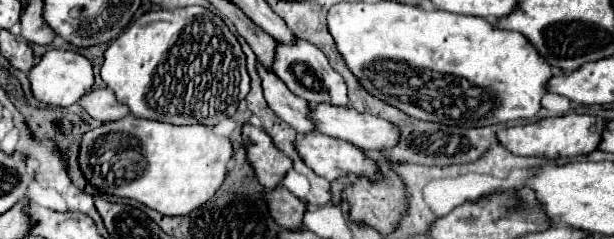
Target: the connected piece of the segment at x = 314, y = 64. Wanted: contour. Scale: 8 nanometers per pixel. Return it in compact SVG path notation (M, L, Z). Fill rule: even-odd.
M295 38L293 44L277 42L275 58L273 58L273 72L287 84L287 88L295 96L307 100L309 104L317 104L317 102L329 102L335 106L347 104L347 86L343 78L329 66L325 54L321 54L321 50L309 44L307 40Z

